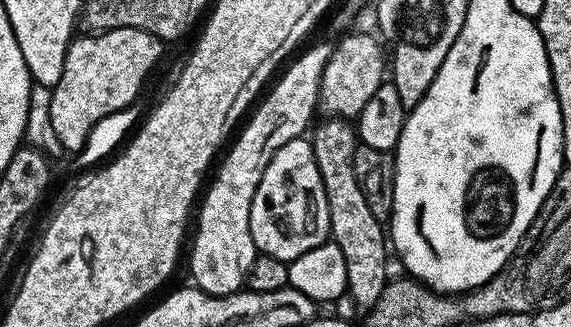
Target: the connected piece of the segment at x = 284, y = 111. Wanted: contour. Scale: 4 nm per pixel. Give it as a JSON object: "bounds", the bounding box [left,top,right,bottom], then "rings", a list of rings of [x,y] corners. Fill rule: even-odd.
{"bounds":[190,41,331,295],"rings":[[[328,41],[327,43],[322,42],[319,44],[319,46],[312,47],[311,50],[304,51],[303,54],[300,55],[299,58],[296,59],[295,62],[292,63],[291,66],[288,67],[287,70],[279,76],[278,83],[276,83],[275,86],[267,92],[266,99],[264,99],[263,102],[255,108],[254,115],[252,115],[251,118],[246,122],[246,127],[244,127],[243,130],[239,132],[238,139],[236,139],[235,142],[231,144],[230,151],[228,151],[226,154],[226,159],[224,159],[222,163],[220,163],[221,161],[217,163],[217,166],[219,165],[218,175],[215,176],[214,183],[212,183],[211,186],[209,183],[209,185],[205,187],[204,197],[201,199],[201,202],[203,202],[202,211],[200,211],[198,214],[198,231],[196,231],[194,234],[194,247],[192,247],[190,250],[190,274],[192,277],[194,277],[193,285],[197,287],[197,289],[203,290],[204,293],[217,295],[237,294],[243,289],[243,287],[246,286],[246,277],[248,276],[248,272],[252,268],[252,264],[254,263],[256,257],[254,241],[252,240],[252,232],[250,231],[250,213],[252,212],[252,200],[256,196],[256,188],[260,184],[260,180],[264,176],[264,168],[268,168],[268,164],[272,160],[272,156],[276,156],[276,152],[280,148],[284,148],[284,144],[288,144],[288,140],[303,137],[303,135],[305,135],[307,131],[311,129],[312,123],[315,121],[314,110],[316,114],[316,111],[319,109],[318,93],[320,92],[320,80],[324,76],[324,64],[328,64],[331,49],[331,43]]]}

